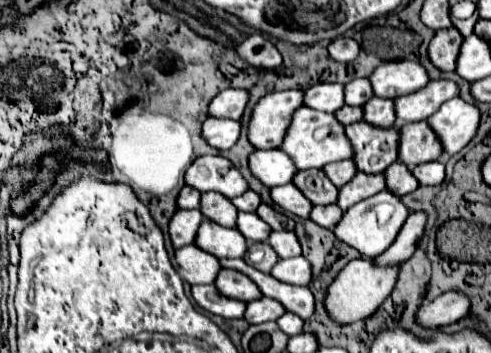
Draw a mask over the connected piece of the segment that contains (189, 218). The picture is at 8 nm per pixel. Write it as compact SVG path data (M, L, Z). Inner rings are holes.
M177 210L169 222L169 236L173 248L183 248L187 244L193 244L193 238L197 236L197 228L203 220L203 214L199 210Z

